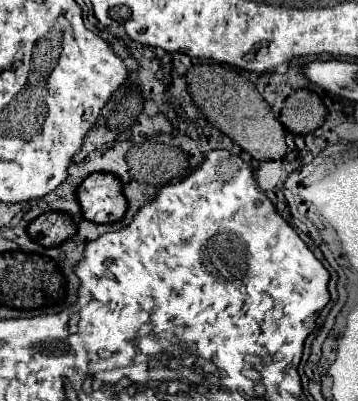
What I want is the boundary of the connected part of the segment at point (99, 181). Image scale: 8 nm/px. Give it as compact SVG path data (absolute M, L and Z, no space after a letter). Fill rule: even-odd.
M93 173L81 185L77 199L83 207L83 217L93 223L115 223L127 211L121 181L113 173Z

